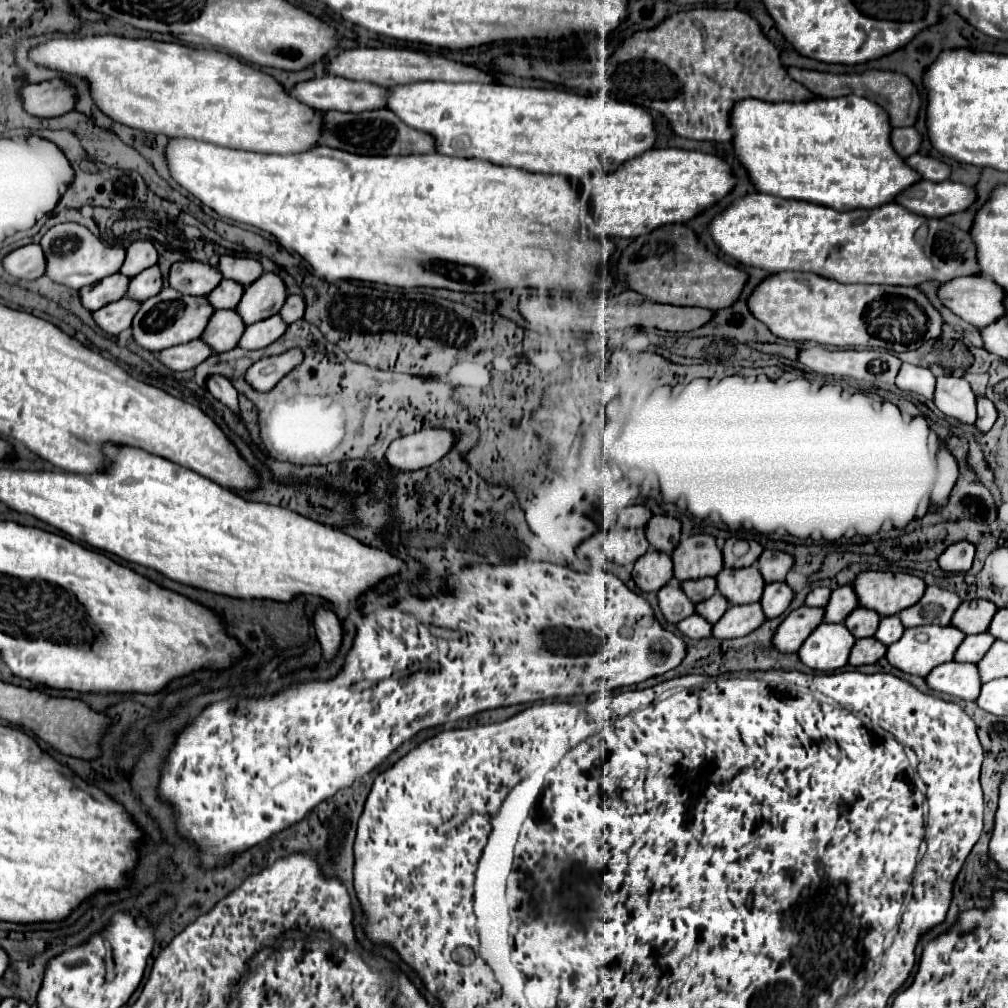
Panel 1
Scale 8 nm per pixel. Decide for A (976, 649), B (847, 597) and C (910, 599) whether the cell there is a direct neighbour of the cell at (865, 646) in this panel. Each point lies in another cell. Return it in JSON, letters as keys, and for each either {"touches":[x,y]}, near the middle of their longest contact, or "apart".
{"A":"apart","B":"apart","C":"apart"}

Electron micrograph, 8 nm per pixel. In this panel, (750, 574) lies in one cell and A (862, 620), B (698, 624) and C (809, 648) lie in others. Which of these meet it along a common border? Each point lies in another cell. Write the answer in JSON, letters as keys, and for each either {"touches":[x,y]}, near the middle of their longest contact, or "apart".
{"A":"apart","B":"apart","C":"apart"}

